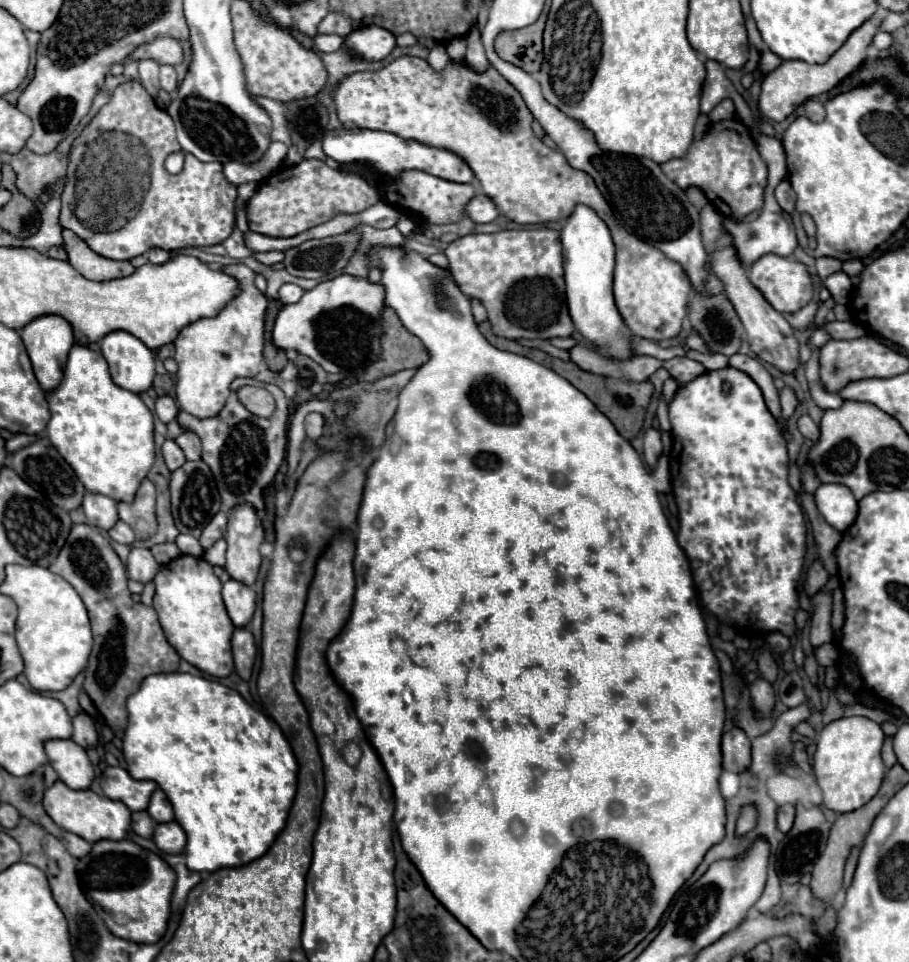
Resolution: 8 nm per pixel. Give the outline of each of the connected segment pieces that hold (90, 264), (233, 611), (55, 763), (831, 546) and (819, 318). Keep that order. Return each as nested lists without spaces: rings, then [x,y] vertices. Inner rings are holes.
[[[64,229],[62,235],[64,235],[64,249],[68,251],[68,263],[86,279],[108,281],[132,275],[136,271],[130,261],[114,261],[94,253],[86,245],[86,241],[82,241],[76,233],[70,233],[70,229]]]
[[[228,579],[222,587],[222,599],[236,627],[244,627],[250,623],[254,607],[256,607],[256,593],[248,585]]]
[[[52,739],[46,741],[46,755],[58,779],[70,789],[88,789],[94,779],[92,763],[86,751],[72,739]]]
[[[802,493],[802,507],[812,523],[812,531],[814,531],[814,539],[816,539],[816,545],[818,545],[818,557],[820,561],[824,563],[824,567],[828,569],[830,575],[836,575],[836,547],[838,543],[842,541],[842,533],[836,531],[834,527],[830,527],[824,517],[818,513],[816,509],[816,503],[814,503],[814,497],[810,493]]]
[[[829,298],[827,301],[823,302],[821,306],[819,307],[816,317],[812,323],[814,325],[810,325],[810,328],[816,329],[816,328],[821,327],[822,326],[821,324],[824,323],[824,320],[826,319],[828,312],[834,306],[835,306],[835,301],[833,300],[833,298]]]

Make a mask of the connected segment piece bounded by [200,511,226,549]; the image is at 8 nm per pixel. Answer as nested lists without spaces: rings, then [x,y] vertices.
[[[216,513],[214,519],[210,521],[210,525],[206,525],[206,529],[202,531],[202,537],[200,537],[200,545],[204,549],[210,549],[218,539],[222,539],[226,531],[226,513]]]

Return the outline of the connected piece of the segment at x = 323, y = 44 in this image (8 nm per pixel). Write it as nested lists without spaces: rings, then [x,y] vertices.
[[[316,35],[316,37],[314,37],[314,45],[316,45],[320,51],[326,51],[326,53],[338,51],[344,41],[346,41],[346,37],[338,37],[338,35]]]

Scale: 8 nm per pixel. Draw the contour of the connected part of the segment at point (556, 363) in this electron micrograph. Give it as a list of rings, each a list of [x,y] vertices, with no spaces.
[[[482,329],[482,333],[486,335],[486,339],[488,339],[494,347],[498,347],[498,349],[502,349],[502,351],[520,353],[520,355],[524,355],[524,357],[530,357],[532,361],[538,361],[538,363],[542,363],[544,367],[554,369],[560,377],[568,379],[576,389],[580,389],[580,391],[614,423],[614,427],[618,429],[618,433],[620,433],[624,439],[630,441],[630,439],[640,431],[642,421],[644,421],[644,411],[646,411],[646,407],[648,407],[648,403],[650,403],[650,397],[652,397],[652,391],[654,391],[654,387],[652,387],[650,381],[634,383],[634,381],[610,379],[610,377],[594,375],[594,373],[588,373],[588,371],[584,373],[584,369],[580,369],[574,361],[562,361],[562,359],[556,359],[556,357],[552,357],[552,355],[548,355],[548,353],[544,353],[544,351],[522,347],[522,345],[516,343],[516,341],[510,341],[510,339],[502,339],[502,337],[492,335],[488,329]]]

